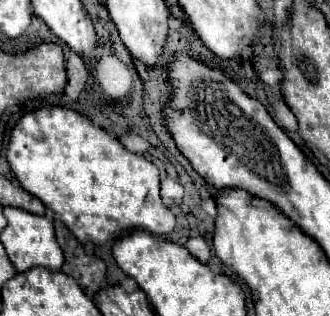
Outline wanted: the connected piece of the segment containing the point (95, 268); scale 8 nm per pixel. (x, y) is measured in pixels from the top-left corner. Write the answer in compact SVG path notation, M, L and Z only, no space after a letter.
M55 220L55 234L65 254L61 272L75 278L87 296L95 296L101 288L105 288L105 262L93 254L87 254L87 250L75 240L75 236L71 236L71 232L67 232L59 220Z

